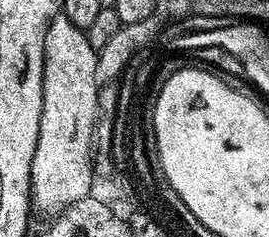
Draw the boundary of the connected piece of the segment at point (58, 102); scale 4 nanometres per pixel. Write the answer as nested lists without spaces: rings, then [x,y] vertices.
[[[65,16],[57,19],[50,28],[44,59],[44,95],[42,96],[42,116],[40,117],[40,137],[36,145],[36,157],[32,161],[30,190],[33,198],[42,203],[65,205],[87,198],[91,194],[90,181],[95,180],[91,154],[93,127],[97,119],[97,97],[100,84],[96,81],[98,51],[88,41],[85,30],[77,27]]]

